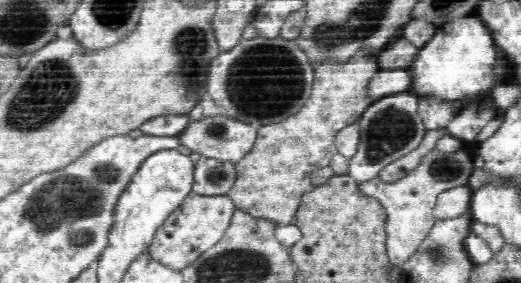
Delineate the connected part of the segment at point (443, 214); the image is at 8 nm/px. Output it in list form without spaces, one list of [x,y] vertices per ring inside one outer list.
[[[466,184],[447,189],[437,197],[433,208],[436,220],[448,220],[456,216],[462,216],[468,208],[471,208],[473,190]]]

